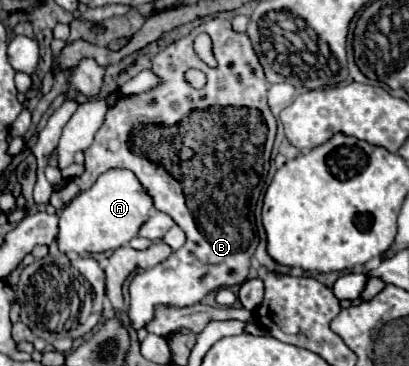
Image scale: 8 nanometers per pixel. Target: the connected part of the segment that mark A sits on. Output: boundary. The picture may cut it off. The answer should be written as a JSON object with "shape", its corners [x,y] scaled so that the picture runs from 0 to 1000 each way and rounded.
{"shape":[[[274,459],[254,470],[225,514],[196,525],[166,568],[147,579],[147,634],[142,672],[147,689],[186,694],[235,694],[259,683],[284,683],[337,645],[342,623],[357,612],[367,574],[377,568],[372,536],[337,497],[337,486],[303,459]]]}

